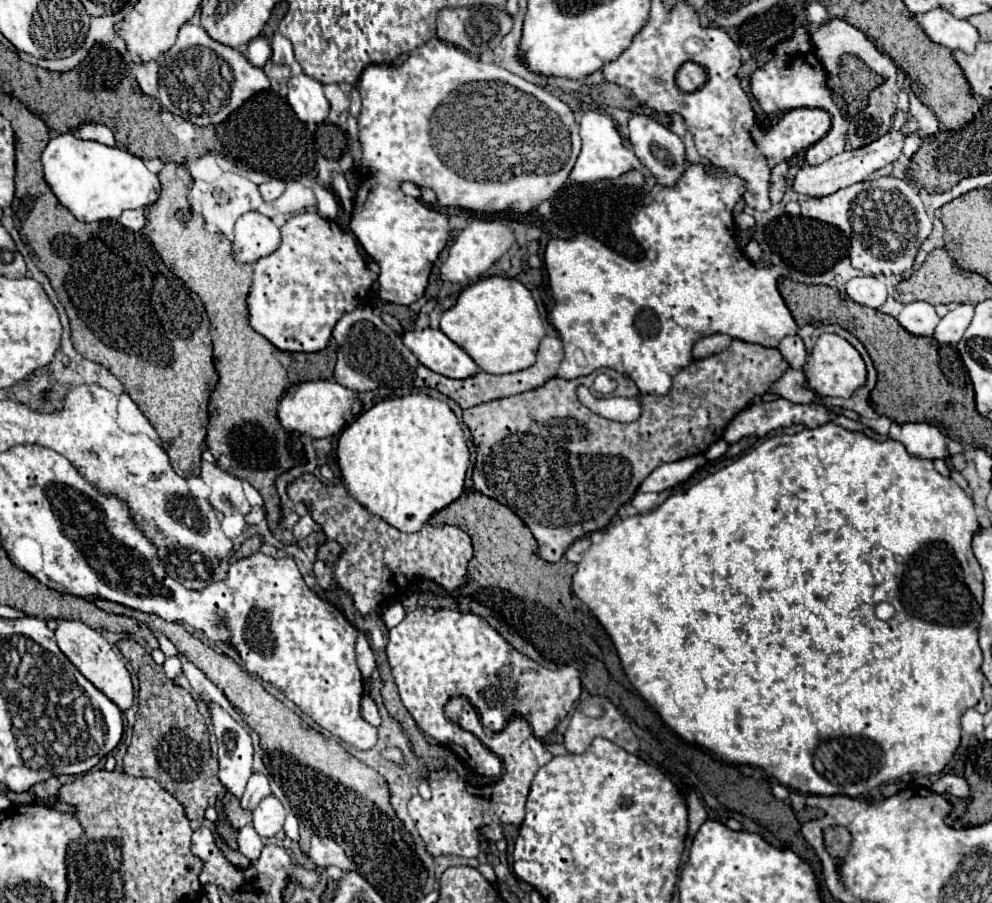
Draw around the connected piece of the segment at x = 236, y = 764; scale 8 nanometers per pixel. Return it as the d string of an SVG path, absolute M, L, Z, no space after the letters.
M209 704L209 710L213 716L215 736L219 744L217 776L229 794L233 794L235 798L241 798L245 784L253 774L251 736L227 712L223 712L223 708Z

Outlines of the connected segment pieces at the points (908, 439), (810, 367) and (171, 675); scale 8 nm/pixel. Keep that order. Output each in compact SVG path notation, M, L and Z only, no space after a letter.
M905 422L891 424L887 436L905 446L905 450L915 458L927 460L945 460L947 452L947 436L929 422Z
M823 334L813 352L807 358L807 366L805 366L805 376L807 376L807 386L821 394L821 396L841 396L841 398L849 398L859 386L865 384L865 362L859 356L859 352L843 338L839 338L837 334Z
M167 658L163 668L165 668L165 674L167 674L169 680L175 680L181 674L181 662L179 662L179 658Z

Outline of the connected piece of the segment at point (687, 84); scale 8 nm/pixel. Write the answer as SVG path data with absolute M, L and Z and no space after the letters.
M685 62L677 72L677 86L683 92L695 92L707 82L705 70L695 62Z

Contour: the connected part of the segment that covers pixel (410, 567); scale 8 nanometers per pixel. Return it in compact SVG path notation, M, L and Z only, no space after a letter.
M303 474L299 476L295 482L291 482L287 486L287 494L293 502L303 502L313 520L323 528L327 540L335 540L343 546L343 552L339 554L337 562L315 562L315 576L317 582L325 588L325 590L335 590L341 588L345 590L351 598L353 598L353 606L363 614L369 616L375 612L375 608L386 599L400 595L408 590L417 580L433 580L439 586L443 586L447 592L453 592L457 588L461 588L465 584L465 574L467 574L467 566L469 560L473 558L473 544L467 532L463 532L457 526L431 526L425 524L419 532L413 534L403 534L391 526L387 526L381 518L371 516L359 502L355 502L347 490L343 486L335 486L335 484L325 484L321 482L315 474Z

